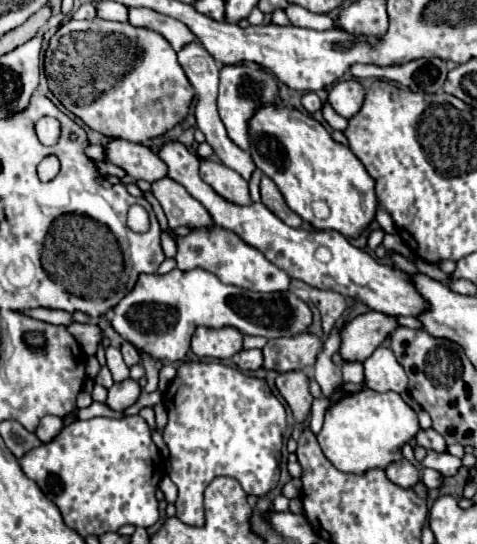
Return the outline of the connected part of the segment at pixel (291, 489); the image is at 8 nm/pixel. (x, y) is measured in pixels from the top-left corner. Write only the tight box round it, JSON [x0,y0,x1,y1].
[282,478,302,499]

